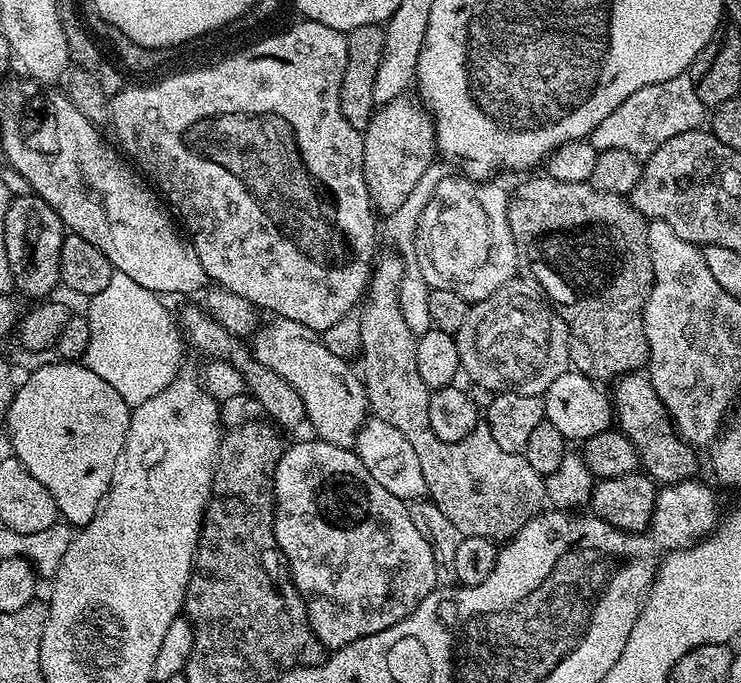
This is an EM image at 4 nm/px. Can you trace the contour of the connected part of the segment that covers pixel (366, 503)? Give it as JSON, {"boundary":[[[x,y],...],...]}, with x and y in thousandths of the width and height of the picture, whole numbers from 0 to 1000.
{"boundary":[[[430,641],[421,644],[405,644],[401,650],[389,650],[378,668],[378,675],[370,694],[370,717],[372,726],[372,750],[370,753],[370,782],[378,801],[378,808],[383,813],[383,824],[389,829],[389,837],[394,843],[397,858],[402,870],[410,878],[410,886],[416,895],[416,909],[424,922],[424,928],[432,936],[439,950],[452,952],[462,946],[472,946],[472,940],[483,940],[483,934],[494,934],[499,928],[510,928],[510,922],[521,922],[543,905],[548,905],[560,893],[571,878],[583,867],[588,865],[588,830],[586,829],[586,811],[580,805],[580,794],[559,770],[559,758],[553,758],[551,751],[552,739],[540,732],[526,717],[518,716],[505,698],[499,695],[499,688],[489,682],[489,676],[480,669],[475,656],[457,656],[453,650],[447,650]]]}

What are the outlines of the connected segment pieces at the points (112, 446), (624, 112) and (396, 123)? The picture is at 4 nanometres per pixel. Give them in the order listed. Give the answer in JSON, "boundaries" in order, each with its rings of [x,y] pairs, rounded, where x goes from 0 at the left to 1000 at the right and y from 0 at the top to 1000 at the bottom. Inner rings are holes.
{"boundaries":[[[[72,530],[57,536],[51,542],[38,545],[35,553],[38,553],[38,558],[34,562],[28,561],[16,580],[8,616],[8,631],[16,644],[20,672],[27,673],[30,682],[35,682],[35,688],[40,688],[40,694],[46,694],[46,700],[51,700],[51,706],[57,706],[57,712],[62,712],[62,717],[67,717],[82,757],[92,767],[97,770],[119,767],[121,758],[127,758],[135,736],[139,735],[140,725],[146,722],[146,713],[154,694],[154,676],[159,676],[159,665],[165,665],[165,653],[170,647],[170,635],[178,611],[175,593],[167,587],[165,577],[159,577],[159,571],[154,571],[154,565],[148,565],[148,559],[132,553],[132,548],[127,548],[127,542],[121,542],[111,530]]],[[[923,107],[900,116],[899,120],[873,123],[850,138],[843,149],[803,186],[794,205],[808,223],[821,218],[846,220],[857,228],[873,231],[900,204],[910,202],[911,196],[945,187],[949,173],[951,177],[950,151],[937,132],[933,110]]],[[[547,138],[525,152],[511,154],[503,163],[497,186],[489,198],[489,243],[502,302],[514,318],[532,313],[543,296],[548,296],[553,278],[564,268],[564,261],[586,237],[588,221],[588,184],[582,164],[565,145]]]]}

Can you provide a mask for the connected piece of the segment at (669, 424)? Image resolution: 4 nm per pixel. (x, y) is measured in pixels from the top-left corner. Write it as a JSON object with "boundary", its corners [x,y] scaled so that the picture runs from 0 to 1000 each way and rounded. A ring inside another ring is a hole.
{"boundary":[[[864,542],[848,545],[830,558],[829,567],[831,574],[827,572],[825,581],[830,625],[845,641],[850,641],[861,659],[868,690],[891,712],[935,701],[941,695],[941,657],[914,638],[912,624],[903,612],[899,594],[893,594],[893,583],[888,583],[873,549]]]}

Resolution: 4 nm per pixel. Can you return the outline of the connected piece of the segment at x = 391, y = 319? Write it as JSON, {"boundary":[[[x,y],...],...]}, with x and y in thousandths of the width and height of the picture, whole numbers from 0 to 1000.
{"boundary":[[[538,373],[521,375],[514,384],[506,388],[498,423],[494,429],[494,444],[490,447],[491,458],[484,458],[486,470],[486,502],[483,505],[484,520],[491,520],[491,545],[489,539],[489,555],[491,570],[497,572],[497,594],[505,605],[506,613],[526,618],[526,624],[537,624],[537,630],[543,630],[543,635],[548,635],[553,653],[559,653],[559,665],[564,665],[564,678],[570,682],[570,695],[575,700],[575,712],[578,713],[578,726],[588,736],[591,747],[596,747],[596,753],[602,753],[602,758],[607,758],[607,764],[613,764],[613,770],[621,777],[622,786],[644,785],[645,788],[656,788],[665,794],[684,794],[691,789],[696,780],[704,776],[704,770],[710,770],[710,764],[715,764],[722,755],[727,755],[737,738],[737,703],[735,698],[727,697],[721,688],[721,682],[715,682],[715,676],[710,676],[706,666],[700,662],[684,662],[677,659],[677,653],[672,653],[672,647],[667,647],[667,635],[661,635],[657,619],[644,619],[642,628],[633,638],[623,641],[623,647],[596,647],[596,641],[591,641],[591,635],[586,635],[586,630],[580,630],[580,600],[578,599],[578,583],[580,570],[575,559],[570,556],[564,548],[564,531],[560,523],[560,510],[563,499],[563,488],[553,479],[548,477],[548,466],[540,452],[540,413],[545,404],[547,385]]]}

